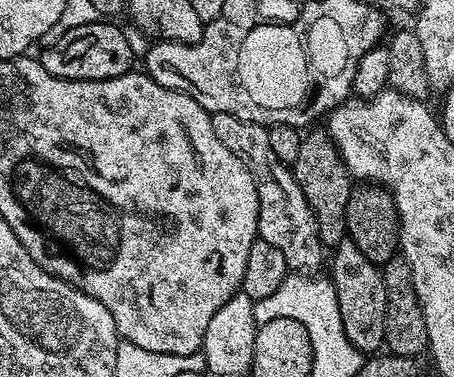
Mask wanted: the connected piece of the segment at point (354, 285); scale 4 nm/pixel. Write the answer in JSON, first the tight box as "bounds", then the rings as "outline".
{"bounds":[333,247,390,355],"outline":[[[346,247],[334,257],[338,268],[338,278],[333,278],[336,299],[339,300],[340,315],[343,316],[344,329],[351,342],[366,355],[374,355],[378,348],[386,345],[386,318],[390,312],[386,279],[383,270],[373,265],[364,254],[353,247]]]}

